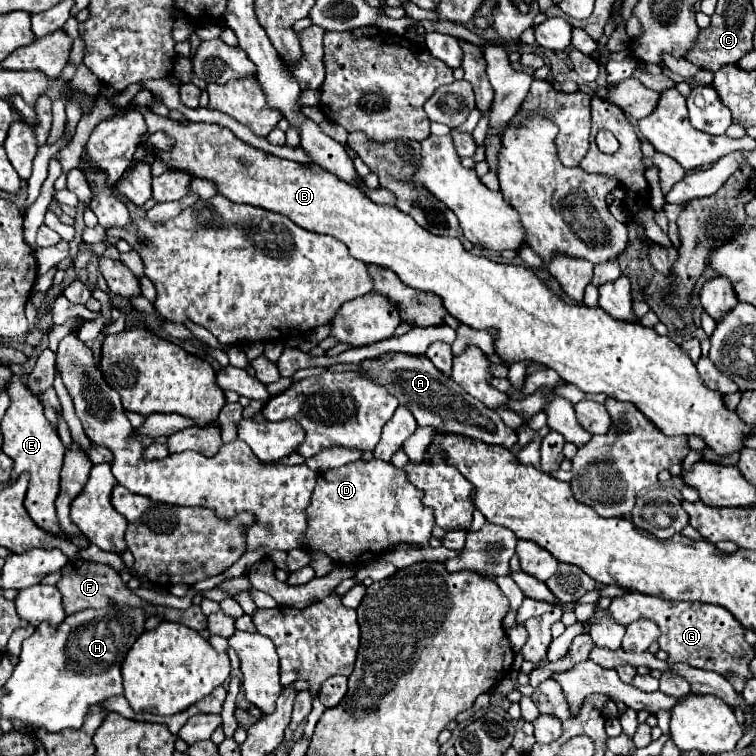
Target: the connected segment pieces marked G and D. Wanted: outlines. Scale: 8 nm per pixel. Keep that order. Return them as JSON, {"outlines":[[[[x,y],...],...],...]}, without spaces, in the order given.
{"outlines":[[[[624,593],[612,599],[606,609],[608,615],[620,623],[630,625],[638,619],[650,619],[660,627],[658,645],[670,655],[668,663],[688,663],[692,667],[710,669],[722,673],[738,693],[744,689],[744,679],[752,677],[748,663],[752,661],[752,645],[744,639],[744,627],[728,613],[728,609],[710,603],[688,603],[688,601],[666,601],[642,593]]],[[[358,459],[320,473],[308,507],[304,547],[322,549],[336,563],[366,563],[400,543],[428,547],[436,521],[422,499],[424,493],[408,481],[404,469],[380,459]]]]}

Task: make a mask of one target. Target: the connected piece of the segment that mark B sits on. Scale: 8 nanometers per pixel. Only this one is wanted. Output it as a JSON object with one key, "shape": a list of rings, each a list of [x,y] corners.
{"shape":[[[138,107],[138,111],[144,115],[144,121],[148,125],[148,131],[144,133],[140,145],[144,145],[144,141],[156,131],[164,131],[168,133],[168,137],[174,139],[174,145],[170,149],[154,151],[154,157],[166,163],[170,171],[184,171],[192,177],[212,181],[218,193],[222,193],[230,201],[264,207],[272,213],[280,213],[288,217],[302,229],[332,235],[348,247],[352,257],[364,263],[374,263],[374,265],[368,265],[368,273],[374,281],[372,291],[386,295],[398,307],[402,323],[412,323],[414,327],[444,325],[444,317],[450,313],[460,323],[474,327],[474,329],[494,327],[498,329],[496,353],[506,363],[530,359],[534,363],[554,369],[564,381],[576,385],[578,389],[586,393],[606,393],[606,395],[616,397],[618,401],[634,403],[662,433],[666,435],[696,433],[704,437],[706,445],[712,447],[718,455],[728,455],[744,447],[742,437],[750,435],[748,425],[744,425],[734,411],[726,409],[720,393],[710,391],[702,385],[696,373],[696,365],[690,361],[688,353],[684,353],[670,337],[660,337],[654,329],[642,327],[640,323],[616,321],[608,317],[608,313],[604,313],[604,309],[600,307],[568,305],[560,301],[552,291],[548,291],[548,287],[532,273],[532,269],[516,267],[516,265],[502,265],[502,263],[494,263],[484,257],[476,257],[468,253],[458,239],[438,237],[438,235],[428,233],[416,221],[412,221],[412,217],[404,215],[400,209],[370,201],[358,187],[352,187],[340,181],[336,175],[320,169],[318,165],[288,161],[288,159],[280,159],[276,155],[264,153],[260,149],[254,149],[242,143],[230,129],[216,125],[216,123],[192,123],[192,121],[180,123],[180,121],[172,121],[170,117],[156,115],[148,107]]]}

